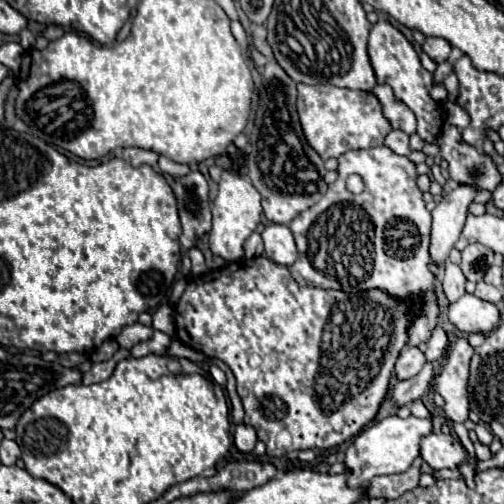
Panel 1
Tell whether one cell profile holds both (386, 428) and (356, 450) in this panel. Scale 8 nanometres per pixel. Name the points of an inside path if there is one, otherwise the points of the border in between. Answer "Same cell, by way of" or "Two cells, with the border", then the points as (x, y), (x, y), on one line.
Same cell, by way of (371, 443)

